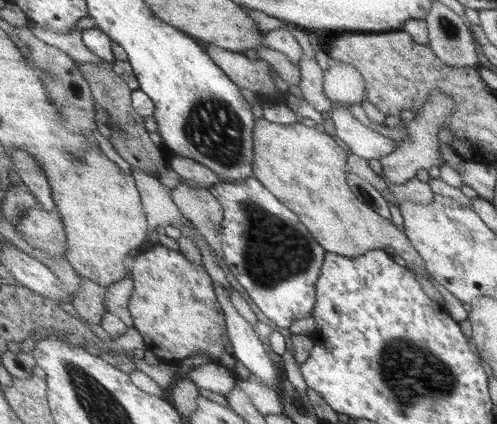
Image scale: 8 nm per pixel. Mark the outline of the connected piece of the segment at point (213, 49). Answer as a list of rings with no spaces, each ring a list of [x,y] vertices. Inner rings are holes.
[[[209,46],[209,54],[215,63],[248,95],[251,93],[263,93],[274,97],[277,101],[278,95],[289,92],[280,92],[269,71],[274,71],[268,61],[264,59],[249,60],[245,54],[235,53],[219,46]]]

